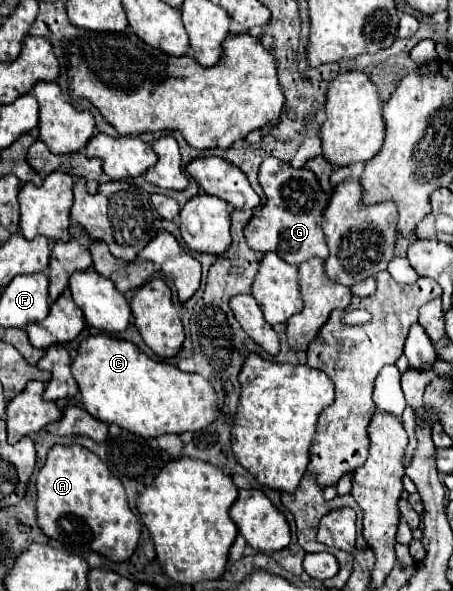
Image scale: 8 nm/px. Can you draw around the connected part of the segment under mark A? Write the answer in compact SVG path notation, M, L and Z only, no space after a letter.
M54 445L36 477L36 515L42 533L60 541L70 553L96 551L110 561L126 561L136 551L140 523L130 511L122 483L92 451L82 445Z

